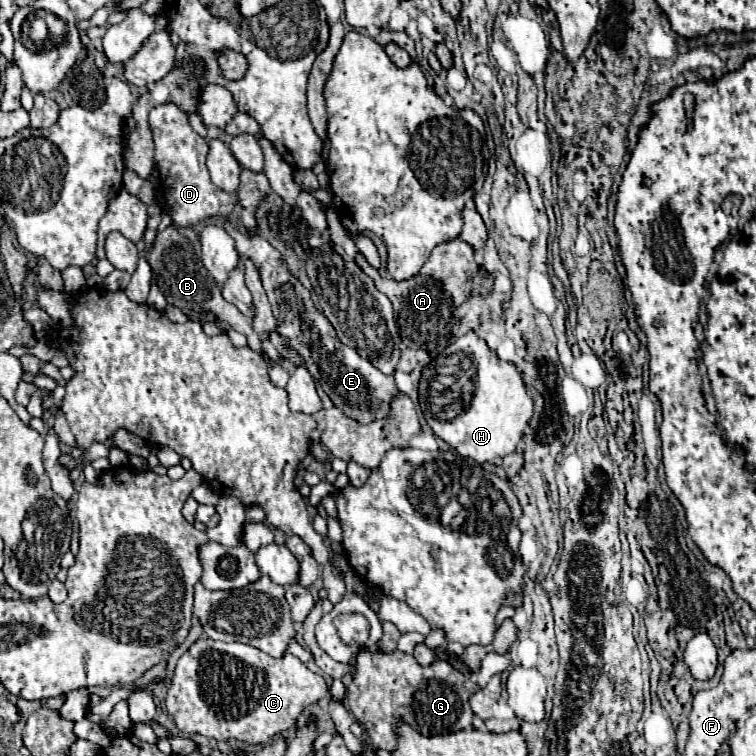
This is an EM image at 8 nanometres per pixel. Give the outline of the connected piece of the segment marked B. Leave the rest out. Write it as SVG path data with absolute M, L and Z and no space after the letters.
M171 225L167 227L165 231L159 231L157 233L157 239L155 239L155 245L151 249L151 269L153 269L153 279L155 283L163 289L163 295L167 299L167 303L183 309L185 313L189 311L209 311L213 313L219 321L227 323L229 327L237 329L239 333L243 333L249 341L249 347L253 351L261 352L266 355L261 346L261 339L257 337L257 333L251 329L247 317L243 317L243 313L239 313L239 309L235 309L235 305L227 303L223 297L221 297L221 291L219 291L219 285L215 283L215 279L207 273L207 269L203 269L203 263L201 259L197 257L193 245Z

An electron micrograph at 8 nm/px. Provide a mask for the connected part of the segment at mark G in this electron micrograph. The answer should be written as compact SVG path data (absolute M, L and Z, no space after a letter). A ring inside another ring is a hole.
M361 649L357 655L353 681L347 687L347 705L349 705L351 713L355 715L357 723L361 723L365 727L365 731L369 733L373 747L393 751L395 749L393 719L397 719L397 717L403 717L407 723L411 723L423 735L443 735L443 733L453 733L453 731L471 727L473 711L469 707L469 695L473 691L469 691L465 683L467 683L467 677L463 673L459 673L457 669L453 669L447 661L435 661L429 667L423 667L413 659L413 655L401 653L401 651L391 651L391 653L373 651L371 653L369 649Z

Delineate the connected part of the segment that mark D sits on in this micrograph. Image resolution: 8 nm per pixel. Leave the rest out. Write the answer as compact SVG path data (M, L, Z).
M171 103L157 105L149 111L149 127L155 143L155 165L163 187L163 197L159 197L159 201L173 213L173 225L187 227L211 215L229 215L235 205L235 195L229 195L211 183L205 167L205 157L209 151L207 141L191 129L185 111Z

